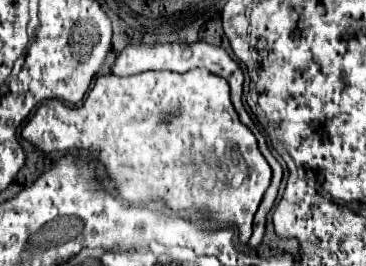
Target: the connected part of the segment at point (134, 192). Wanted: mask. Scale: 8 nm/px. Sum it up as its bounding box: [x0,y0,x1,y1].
[21,69,271,243]

